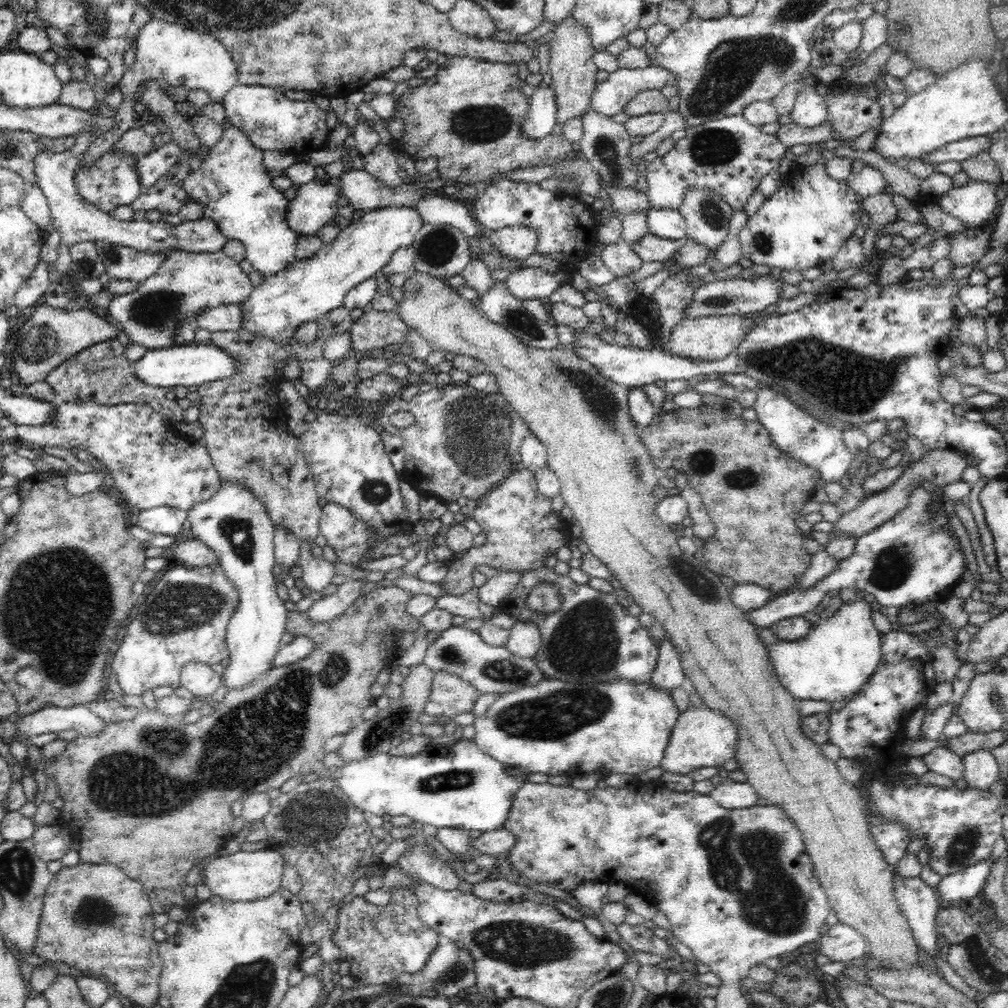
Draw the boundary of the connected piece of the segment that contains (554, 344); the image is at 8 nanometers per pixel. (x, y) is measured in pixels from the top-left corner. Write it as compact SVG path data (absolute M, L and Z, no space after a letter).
M494 280L494 284L487 292L480 293L480 298L477 301L470 301L478 311L484 313L490 321L498 323L498 325L506 327L512 335L517 336L522 342L528 346L533 346L538 349L556 349L559 348L559 334L555 323L549 319L545 323L537 321L532 314L522 306L522 299L515 297L507 287L505 281Z

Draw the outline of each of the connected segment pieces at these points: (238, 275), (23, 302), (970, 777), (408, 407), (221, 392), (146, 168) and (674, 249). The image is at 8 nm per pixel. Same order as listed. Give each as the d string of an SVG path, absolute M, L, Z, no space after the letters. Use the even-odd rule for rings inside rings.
M176 251L171 254L156 271L143 280L136 291L113 295L103 313L109 320L120 324L132 343L147 349L169 347L174 344L178 330L178 320L192 320L204 309L220 305L240 305L253 290L240 264L230 256L219 252L190 253Z
M38 262L34 272L20 285L15 294L15 305L20 308L33 307L36 302L42 302L46 296L46 290L50 286L48 263Z
M972 750L963 756L963 779L969 788L986 790L996 782L999 774L998 763L989 750Z
M463 383L446 385L435 386L426 393L418 393L408 402L400 396L391 399L378 412L378 422L383 426L385 434L400 436L403 439L404 470L400 473L403 480L414 486L420 494L435 497L446 504L457 502L462 496L480 500L518 468L512 462L512 453L518 450L530 430L525 419L512 410L500 391L486 394L470 391ZM400 410L404 415L415 417L412 424L403 425L401 429L390 424L390 416Z
M344 305L322 315L315 321L318 325L319 335L309 345L298 343L296 337L289 338L289 345L274 344L274 341L260 337L258 334L248 333L242 328L214 332L211 334L211 344L225 350L228 354L232 354L233 358L237 358L237 362L241 362L241 369L238 369L237 373L228 378L201 384L197 390L200 399L202 399L199 407L199 419L197 420L203 426L201 442L209 451L221 482L244 483L245 486L249 487L249 490L257 494L261 502L265 503L269 517L275 526L283 526L300 541L315 542L314 539L321 533L319 496L315 487L316 483L312 479L306 464L301 439L287 429L288 415L286 410L282 407L272 407L268 403L268 397L276 395L279 384L285 380L282 368L290 358L295 358L301 363L320 358L323 356L322 346L328 340L328 336L336 334L336 332L349 332L354 321L350 311Z
M173 138L171 142L158 148L158 150L145 154L144 157L138 157L137 171L140 172L143 189L151 188L158 183L161 177L170 172L174 168L181 151L181 147Z
M650 232L644 234L643 238L631 244L634 253L644 262L661 262L664 263L669 258L673 257L682 249L683 241L674 241L666 238L659 238Z

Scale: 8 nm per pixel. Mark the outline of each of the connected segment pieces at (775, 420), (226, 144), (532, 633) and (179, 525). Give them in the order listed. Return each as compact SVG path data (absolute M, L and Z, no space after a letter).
M760 386L757 391L758 396L753 404L757 412L757 420L769 431L773 442L776 442L777 446L780 446L781 450L791 458L796 458L798 462L819 470L821 481L840 482L853 462L852 453L843 441L844 429L824 423L822 419L807 413L803 405L793 400L791 396L786 396L782 391L765 386Z
M225 131L222 139L208 151L207 158L202 159L200 170L190 174L183 184L186 193L204 206L206 219L214 221L214 224L218 225L220 233L227 240L238 240L243 243L247 251L246 260L250 262L256 272L260 272L264 277L276 274L276 272L284 270L298 261L296 248L300 238L289 227L289 223L285 219L289 205L288 200L284 198L283 192L270 186L272 176L268 176L266 170L262 151L255 149L247 141L247 134L240 131L238 134L230 134L230 132Z
M517 621L509 631L505 648L516 658L532 658L541 648L542 636L534 622Z
M156 506L135 514L136 524L154 534L176 536L187 526L187 511L170 506Z

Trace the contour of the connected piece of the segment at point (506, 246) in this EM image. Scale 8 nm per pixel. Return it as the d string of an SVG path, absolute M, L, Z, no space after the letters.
M510 226L488 233L492 245L498 247L498 253L508 259L527 259L536 252L538 235L527 226Z

